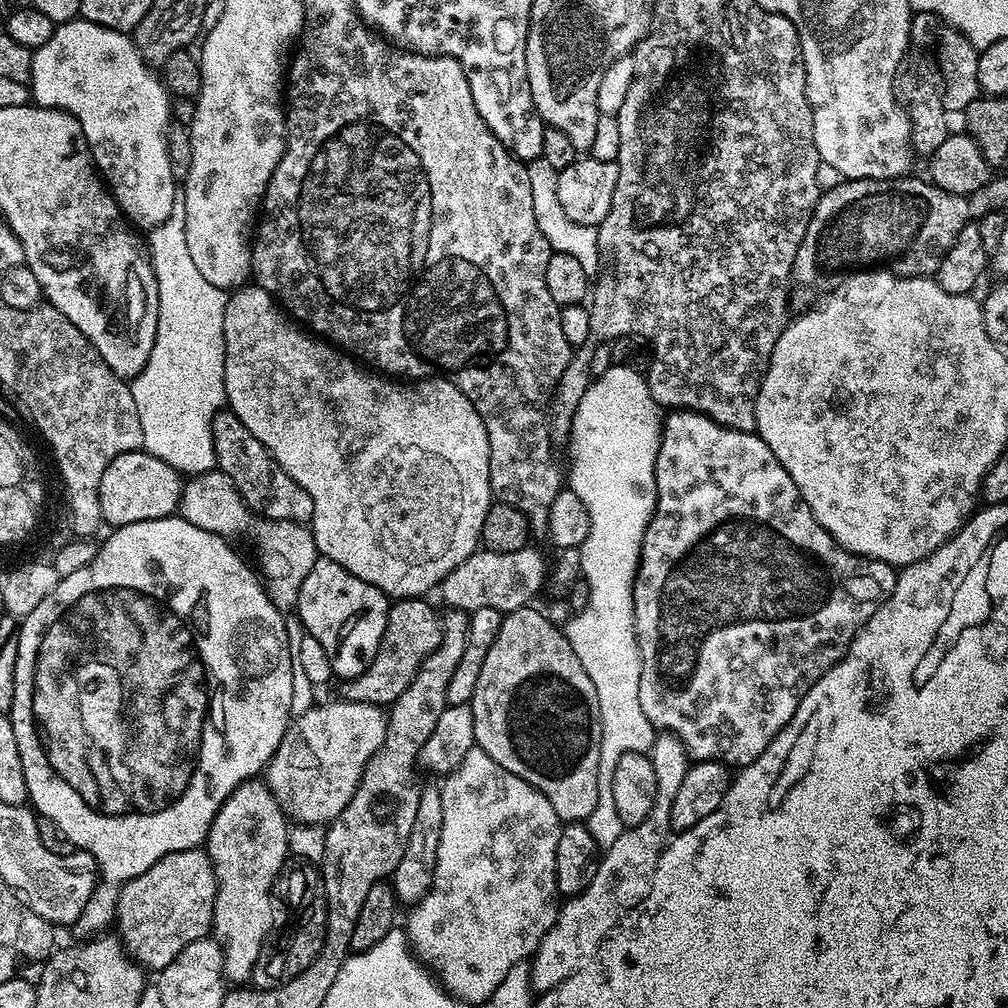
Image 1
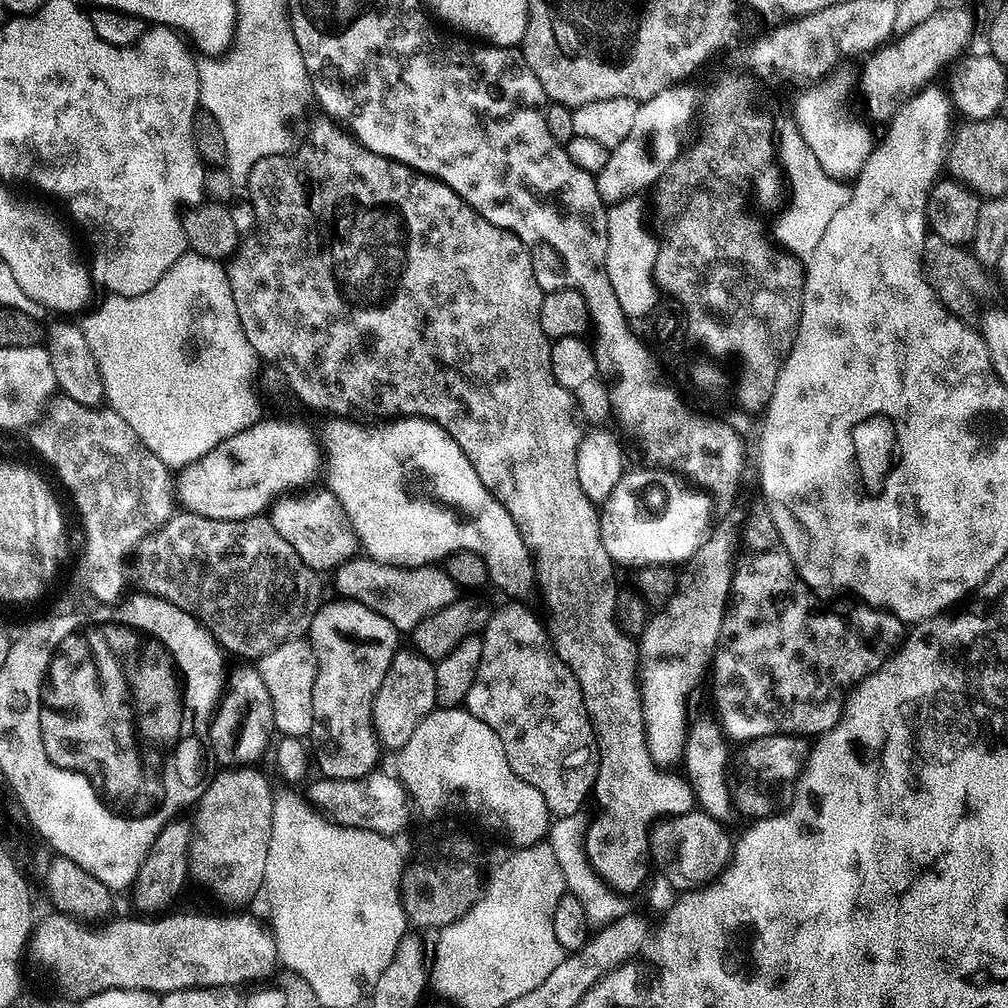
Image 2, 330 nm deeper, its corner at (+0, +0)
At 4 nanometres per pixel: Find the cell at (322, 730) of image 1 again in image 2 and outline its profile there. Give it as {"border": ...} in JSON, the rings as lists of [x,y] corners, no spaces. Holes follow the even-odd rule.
{"border":[[[401,647],[394,654],[386,670],[386,678],[382,678],[382,686],[378,686],[378,694],[372,703],[372,725],[377,740],[385,749],[399,750],[409,741],[415,727],[436,708],[435,673],[435,663],[411,647]]]}

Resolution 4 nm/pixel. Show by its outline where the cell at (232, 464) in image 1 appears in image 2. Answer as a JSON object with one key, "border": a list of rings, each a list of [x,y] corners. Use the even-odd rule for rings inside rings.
{"border":[[[324,486],[311,488],[277,496],[270,505],[270,519],[274,530],[278,530],[278,534],[282,534],[282,538],[286,538],[286,542],[290,542],[290,546],[294,546],[294,554],[298,554],[298,558],[302,558],[302,562],[306,562],[306,566],[313,568],[317,574],[325,574],[324,572],[328,571],[331,573],[357,555],[358,541],[354,530],[344,516],[340,503],[334,498],[334,494]]]}

